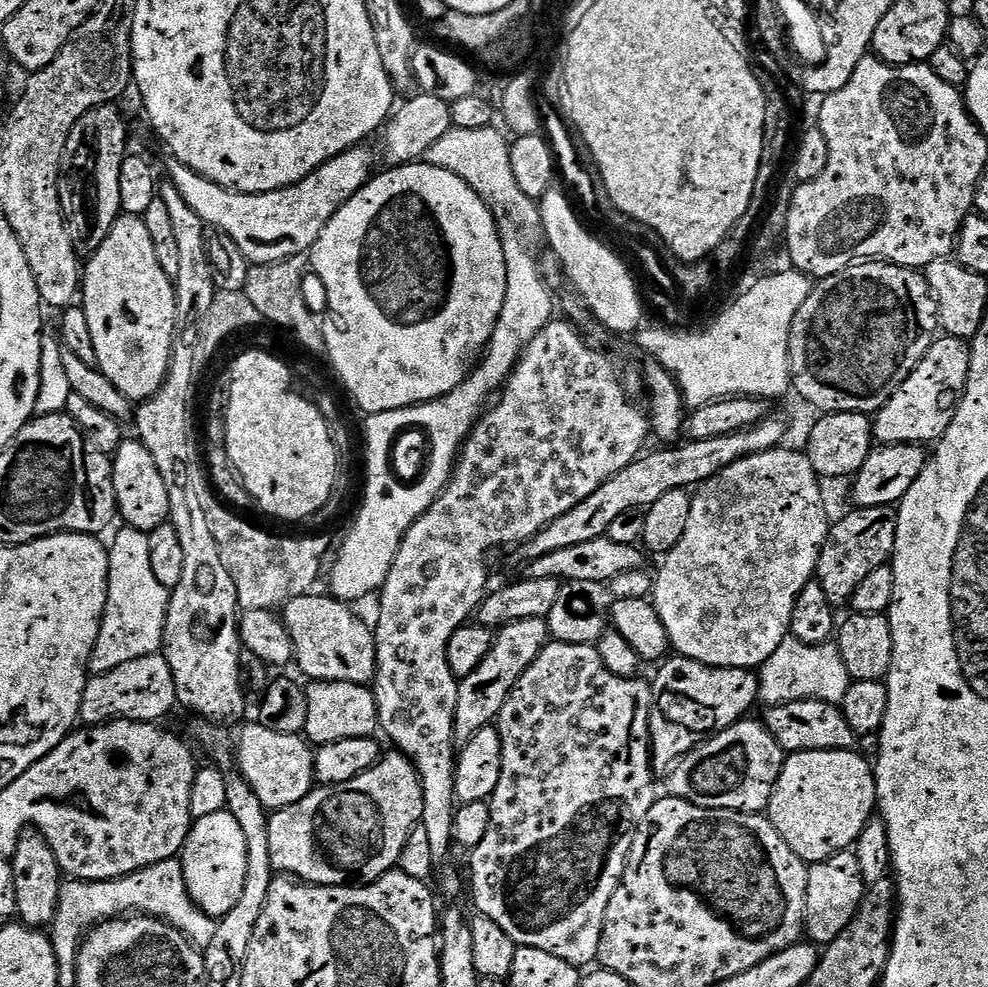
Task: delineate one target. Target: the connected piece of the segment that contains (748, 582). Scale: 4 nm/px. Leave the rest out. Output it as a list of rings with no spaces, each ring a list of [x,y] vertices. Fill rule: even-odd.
[[[788,446],[771,448],[768,452],[759,452],[756,456],[747,456],[722,470],[714,478],[710,478],[695,489],[690,506],[690,518],[686,521],[686,530],[674,546],[663,557],[664,565],[656,576],[656,585],[652,588],[651,603],[654,605],[656,614],[666,634],[669,645],[679,655],[685,656],[687,660],[697,660],[703,664],[709,664],[715,668],[747,668],[749,670],[759,669],[782,646],[782,642],[789,635],[792,627],[792,615],[794,614],[794,602],[798,594],[807,584],[813,583],[816,575],[816,563],[820,557],[822,546],[828,537],[830,519],[828,512],[824,509],[824,496],[820,493],[821,481],[816,471],[810,466],[807,455],[803,451],[791,452]]]

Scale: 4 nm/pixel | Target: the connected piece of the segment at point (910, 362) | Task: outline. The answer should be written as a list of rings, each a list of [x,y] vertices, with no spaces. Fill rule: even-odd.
[[[857,262],[851,268],[846,268],[842,272],[836,272],[833,276],[823,277],[813,287],[812,293],[802,302],[802,310],[792,323],[790,338],[788,339],[788,371],[790,373],[790,384],[796,392],[808,404],[813,404],[816,408],[821,408],[821,413],[830,412],[862,412],[865,414],[875,414],[886,403],[892,395],[910,378],[910,374],[922,362],[922,358],[930,350],[933,340],[938,336],[938,321],[936,319],[936,299],[928,288],[928,281],[917,269],[903,268],[897,264],[887,262]]]

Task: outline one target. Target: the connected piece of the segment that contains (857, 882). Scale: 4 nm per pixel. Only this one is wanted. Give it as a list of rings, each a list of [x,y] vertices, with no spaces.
[[[855,851],[839,852],[829,860],[811,865],[808,869],[804,903],[804,932],[807,939],[816,946],[834,943],[856,917],[856,911],[864,901],[865,891],[866,885]]]

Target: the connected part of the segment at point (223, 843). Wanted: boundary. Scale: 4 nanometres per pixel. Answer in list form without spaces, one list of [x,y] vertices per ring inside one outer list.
[[[222,811],[218,814],[206,814],[206,818],[195,821],[184,843],[182,863],[184,881],[192,901],[207,916],[222,918],[242,898],[242,886],[246,882],[246,834],[238,826],[234,814]]]

